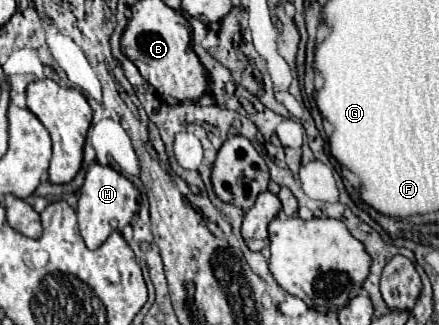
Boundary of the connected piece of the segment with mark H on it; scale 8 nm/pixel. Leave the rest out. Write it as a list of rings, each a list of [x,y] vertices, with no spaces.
[[[97,162],[89,166],[85,184],[79,192],[79,206],[77,206],[79,232],[89,250],[99,248],[109,238],[111,232],[119,232],[125,226],[129,226],[131,218],[137,212],[137,198],[139,190],[133,186],[133,182],[115,172],[111,166],[101,166]]]

